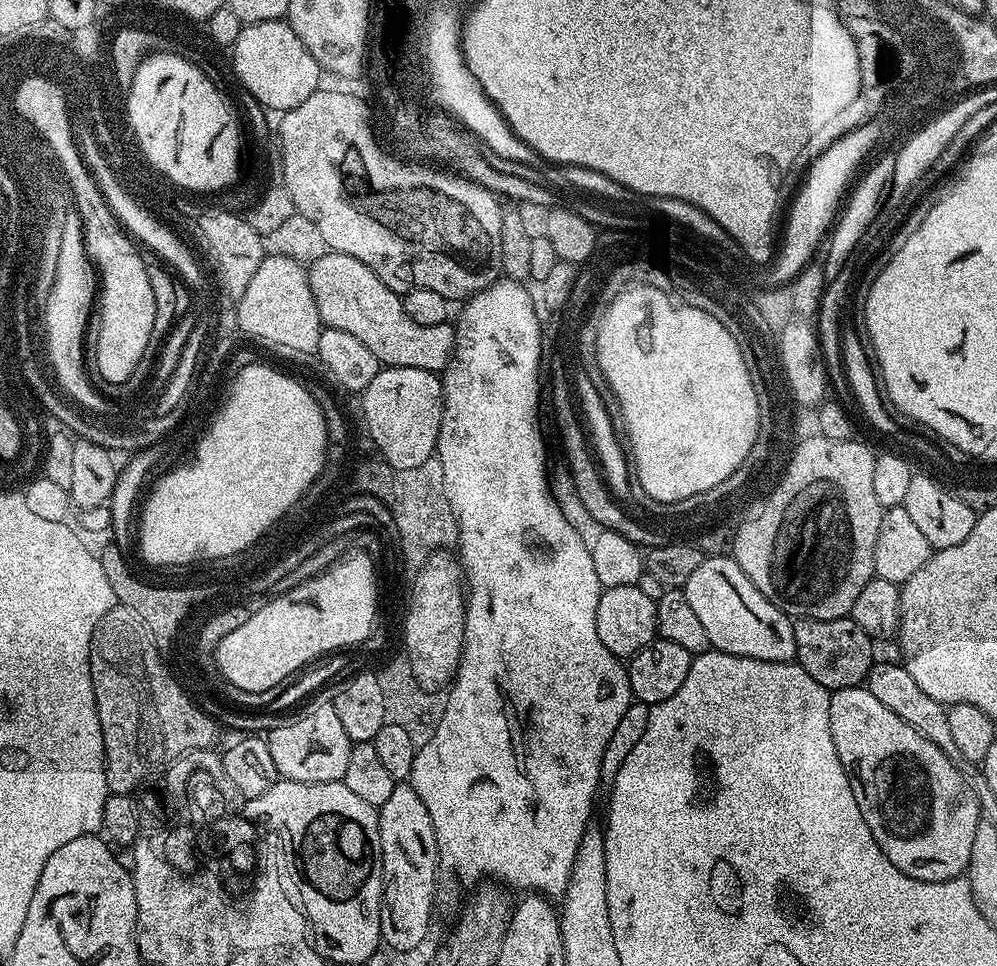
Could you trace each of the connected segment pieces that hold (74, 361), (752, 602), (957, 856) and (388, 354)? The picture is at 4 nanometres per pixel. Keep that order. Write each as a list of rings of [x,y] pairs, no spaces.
[[[68,220],[68,228],[64,228],[64,238],[66,242],[72,240],[72,260],[62,260],[60,262],[60,270],[66,272],[60,278],[62,288],[58,286],[52,293],[51,303],[48,309],[48,330],[51,332],[51,349],[52,356],[55,357],[56,367],[60,370],[60,377],[63,377],[63,382],[75,393],[76,397],[83,400],[83,404],[89,406],[100,405],[101,393],[96,393],[94,389],[88,385],[88,380],[84,377],[84,331],[89,331],[90,320],[88,324],[88,315],[93,315],[94,305],[98,300],[98,273],[91,260],[88,259],[88,252],[84,248],[84,229],[80,226],[80,220]]]
[[[709,555],[700,563],[698,570],[690,574],[690,582],[684,584],[683,590],[686,594],[686,602],[690,602],[695,616],[701,620],[702,626],[706,629],[708,643],[715,651],[746,658],[758,658],[762,662],[795,661],[793,621],[788,613],[774,606],[774,602],[767,600],[758,590],[758,586],[754,586],[754,582],[746,578],[746,574],[742,574],[742,570],[731,555]]]
[[[864,686],[843,688],[832,693],[830,698],[830,734],[834,734],[834,746],[838,750],[838,758],[842,762],[842,766],[850,778],[850,790],[854,790],[858,810],[862,810],[862,818],[866,818],[866,826],[870,826],[870,834],[874,834],[882,854],[886,854],[886,858],[890,858],[890,862],[894,862],[894,866],[898,866],[898,870],[902,870],[902,874],[922,882],[946,882],[955,876],[964,876],[968,870],[970,846],[974,843],[974,832],[980,822],[980,812],[979,802],[970,792],[970,787],[966,786],[966,782],[962,780],[962,774],[956,768],[954,761],[947,757],[934,742],[928,741],[914,726],[908,725],[906,721],[894,714],[894,711],[888,710],[886,706],[878,702],[878,699],[874,698],[873,694],[868,692]]]
[[[328,250],[307,265],[308,285],[318,306],[321,325],[354,334],[373,352],[381,365],[390,368],[417,368],[440,374],[447,368],[456,350],[456,330],[451,323],[418,326],[406,314],[401,293],[390,290],[370,266]]]

